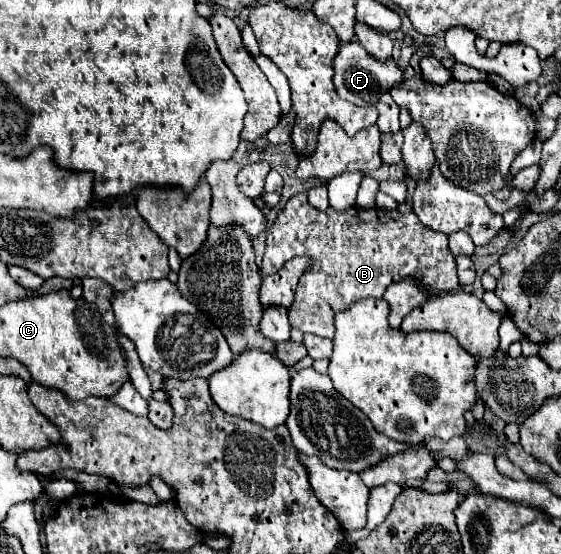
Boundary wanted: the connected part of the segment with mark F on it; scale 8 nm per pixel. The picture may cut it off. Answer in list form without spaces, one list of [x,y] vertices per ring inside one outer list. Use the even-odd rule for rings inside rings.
[[[348,42],[340,46],[334,58],[334,72],[336,92],[340,94],[340,98],[356,106],[374,106],[376,100],[380,100],[380,96],[392,88],[392,84],[400,84],[404,80],[404,72],[396,66],[392,58],[386,62],[378,62],[372,56],[368,56],[358,42]]]

